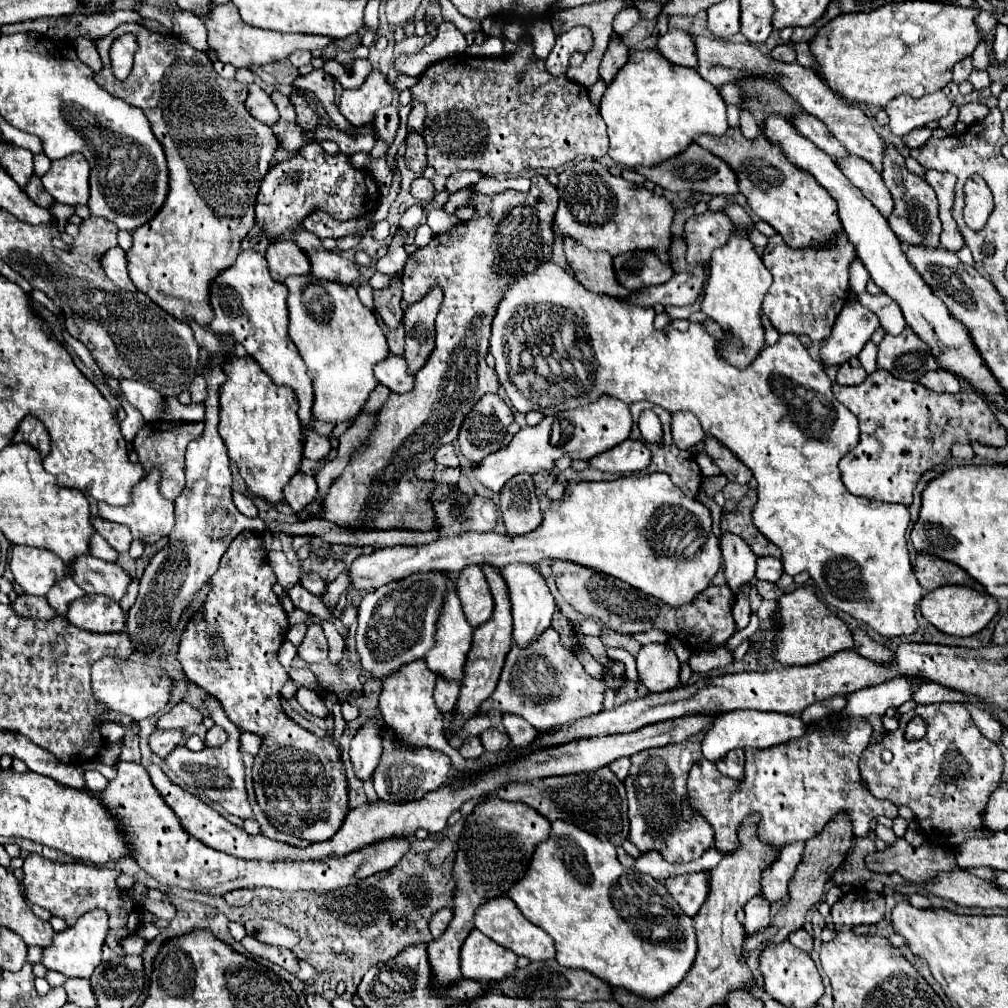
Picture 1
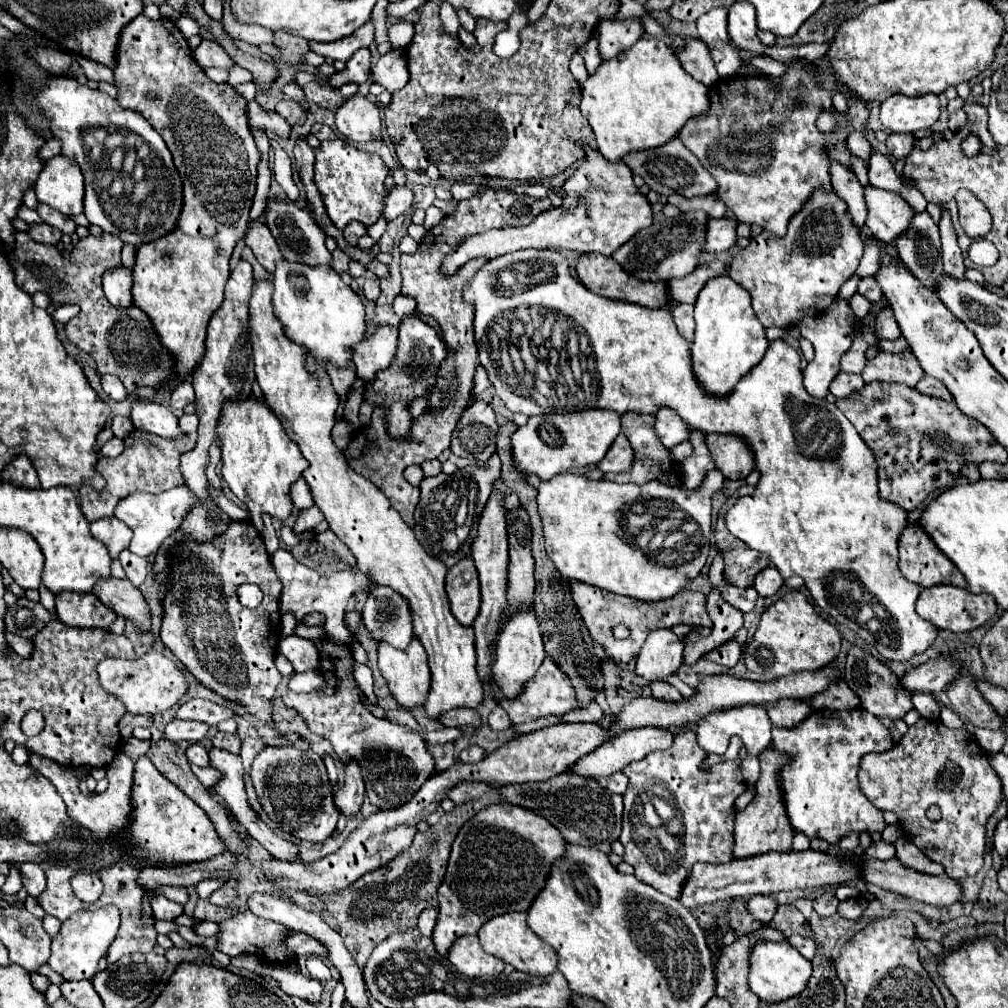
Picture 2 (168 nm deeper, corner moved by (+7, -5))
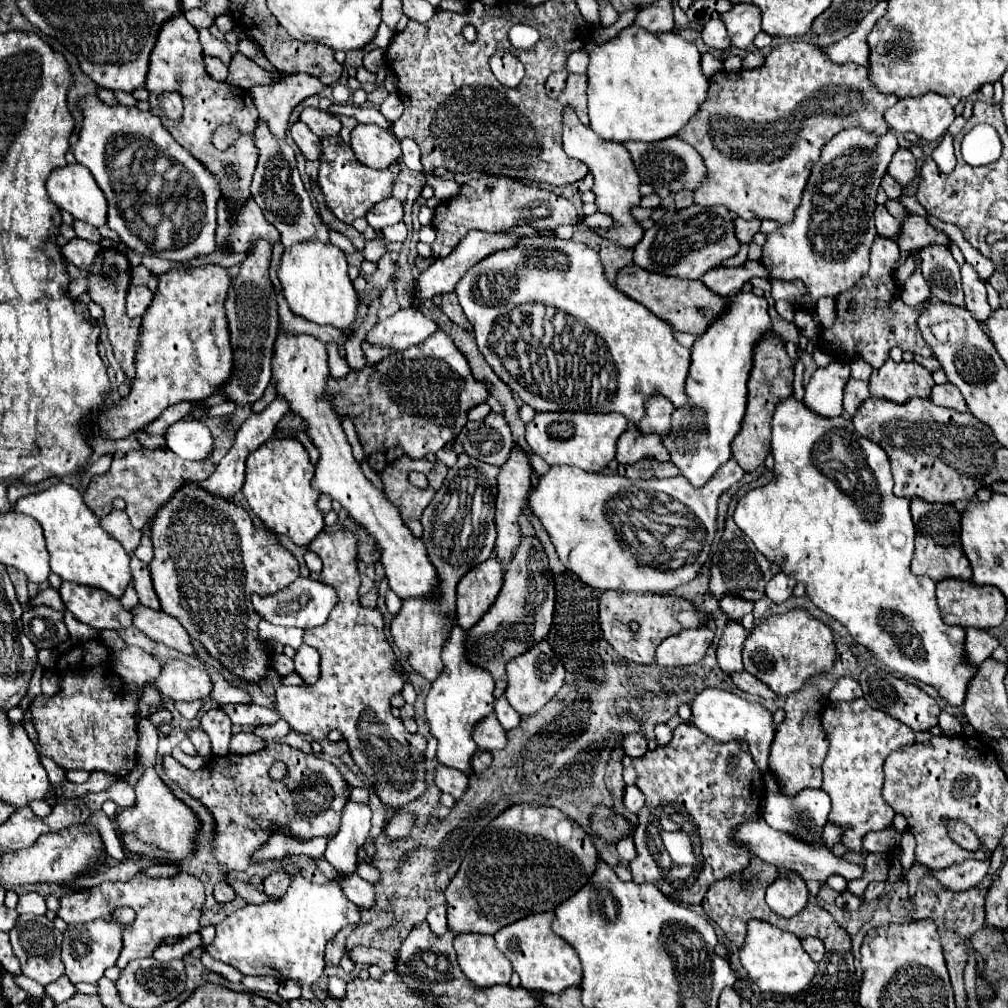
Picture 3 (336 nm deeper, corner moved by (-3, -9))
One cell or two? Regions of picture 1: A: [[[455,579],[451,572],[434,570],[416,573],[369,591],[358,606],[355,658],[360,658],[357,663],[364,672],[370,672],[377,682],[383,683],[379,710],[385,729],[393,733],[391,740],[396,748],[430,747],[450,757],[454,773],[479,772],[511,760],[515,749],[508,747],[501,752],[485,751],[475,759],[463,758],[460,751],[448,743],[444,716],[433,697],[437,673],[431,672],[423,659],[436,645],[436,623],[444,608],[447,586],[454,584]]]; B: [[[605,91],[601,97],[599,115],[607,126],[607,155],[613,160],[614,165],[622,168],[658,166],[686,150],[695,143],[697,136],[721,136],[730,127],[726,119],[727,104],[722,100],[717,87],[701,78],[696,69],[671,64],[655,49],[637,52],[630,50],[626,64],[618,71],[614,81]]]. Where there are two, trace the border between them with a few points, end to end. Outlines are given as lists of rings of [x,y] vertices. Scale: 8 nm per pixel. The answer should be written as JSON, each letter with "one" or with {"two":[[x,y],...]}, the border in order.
{"A":{"two":[[422,659],[409,661],[402,665],[397,670],[391,672],[384,679],[383,683]]},"B":"one"}

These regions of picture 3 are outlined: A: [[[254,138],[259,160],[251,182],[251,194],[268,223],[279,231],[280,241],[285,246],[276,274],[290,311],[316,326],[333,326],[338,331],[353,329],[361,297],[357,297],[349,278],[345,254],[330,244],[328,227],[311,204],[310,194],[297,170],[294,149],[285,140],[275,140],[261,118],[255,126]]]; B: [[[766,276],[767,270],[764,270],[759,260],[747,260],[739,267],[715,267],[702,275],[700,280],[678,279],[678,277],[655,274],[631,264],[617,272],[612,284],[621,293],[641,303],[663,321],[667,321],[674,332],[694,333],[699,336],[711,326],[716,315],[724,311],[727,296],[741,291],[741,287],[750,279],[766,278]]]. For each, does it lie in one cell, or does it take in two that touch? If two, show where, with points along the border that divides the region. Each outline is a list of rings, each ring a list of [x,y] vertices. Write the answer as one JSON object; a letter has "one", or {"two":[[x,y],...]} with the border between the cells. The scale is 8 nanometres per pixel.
{"A":{"two":[[329,244],[318,241],[296,242],[289,249],[285,250]]},"B":{"two":[[700,279],[710,290],[726,297]]}}

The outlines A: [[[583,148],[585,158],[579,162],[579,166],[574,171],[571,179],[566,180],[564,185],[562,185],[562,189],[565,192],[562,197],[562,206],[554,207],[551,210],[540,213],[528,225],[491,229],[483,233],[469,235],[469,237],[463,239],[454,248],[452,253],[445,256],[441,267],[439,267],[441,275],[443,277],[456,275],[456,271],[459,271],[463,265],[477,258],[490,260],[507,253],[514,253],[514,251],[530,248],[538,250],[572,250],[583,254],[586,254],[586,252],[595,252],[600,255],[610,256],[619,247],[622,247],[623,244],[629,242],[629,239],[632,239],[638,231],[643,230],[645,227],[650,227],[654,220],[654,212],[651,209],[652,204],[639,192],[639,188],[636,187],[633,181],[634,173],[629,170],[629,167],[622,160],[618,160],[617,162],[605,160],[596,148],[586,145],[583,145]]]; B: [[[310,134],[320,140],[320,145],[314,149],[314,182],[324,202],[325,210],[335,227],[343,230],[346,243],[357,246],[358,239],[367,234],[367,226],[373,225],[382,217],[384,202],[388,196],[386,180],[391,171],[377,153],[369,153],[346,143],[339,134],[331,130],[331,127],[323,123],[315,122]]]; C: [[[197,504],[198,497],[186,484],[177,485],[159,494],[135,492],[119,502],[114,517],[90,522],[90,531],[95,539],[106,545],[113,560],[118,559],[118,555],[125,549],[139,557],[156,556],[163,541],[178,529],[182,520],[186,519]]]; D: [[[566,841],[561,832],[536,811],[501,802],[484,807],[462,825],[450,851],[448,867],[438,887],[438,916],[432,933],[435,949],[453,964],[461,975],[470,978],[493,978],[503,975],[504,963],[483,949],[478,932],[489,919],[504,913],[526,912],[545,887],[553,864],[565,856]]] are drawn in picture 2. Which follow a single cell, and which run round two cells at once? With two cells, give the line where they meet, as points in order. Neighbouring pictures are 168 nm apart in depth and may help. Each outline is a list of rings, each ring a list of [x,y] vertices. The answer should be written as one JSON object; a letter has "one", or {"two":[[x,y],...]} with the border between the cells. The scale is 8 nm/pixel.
{"A":"one","B":{"two":[[366,226],[362,222],[350,221],[343,229]]},"C":{"two":[[114,517],[116,516],[131,532],[128,548]]},"D":{"two":[[477,934],[462,934],[448,947],[446,954]]}}

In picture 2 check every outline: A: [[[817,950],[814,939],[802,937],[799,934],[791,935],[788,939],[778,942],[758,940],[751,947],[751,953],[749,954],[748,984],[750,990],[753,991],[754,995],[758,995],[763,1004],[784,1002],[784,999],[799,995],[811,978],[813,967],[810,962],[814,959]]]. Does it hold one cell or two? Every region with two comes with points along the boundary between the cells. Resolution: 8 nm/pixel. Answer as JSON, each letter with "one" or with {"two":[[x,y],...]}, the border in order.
{"A":{"two":[[788,939],[788,942],[810,961]]}}

